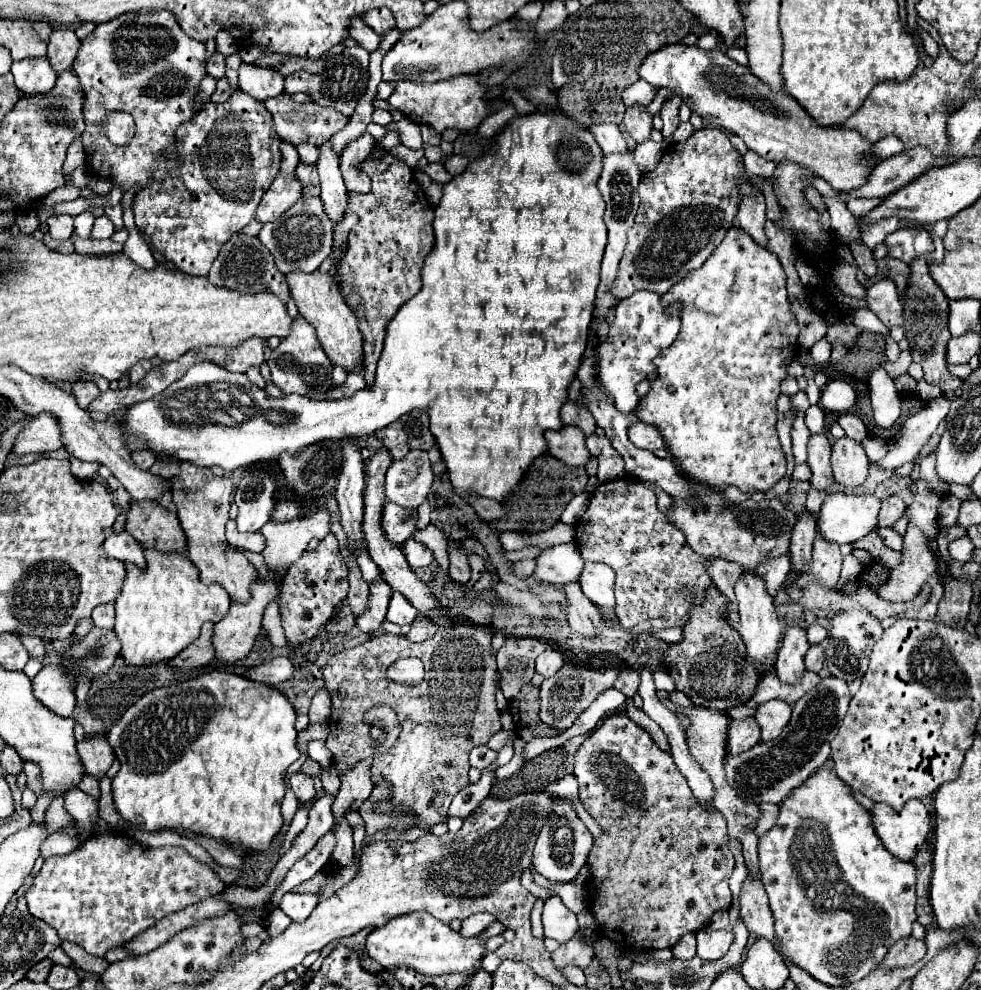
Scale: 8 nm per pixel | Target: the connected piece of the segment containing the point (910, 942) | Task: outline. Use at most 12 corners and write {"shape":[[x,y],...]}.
{"shape":[[913,935],[899,939],[885,969],[909,967],[923,959],[927,943]]}

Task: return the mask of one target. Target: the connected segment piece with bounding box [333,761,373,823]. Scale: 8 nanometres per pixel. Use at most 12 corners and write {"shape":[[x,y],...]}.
{"shape":[[359,761],[341,775],[333,807],[341,823],[373,789],[371,761]]}

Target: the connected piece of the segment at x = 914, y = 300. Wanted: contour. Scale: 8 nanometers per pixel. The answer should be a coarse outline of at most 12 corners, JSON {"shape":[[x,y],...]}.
{"shape":[[927,259],[909,265],[905,337],[925,381],[955,391],[947,371],[949,299]]}

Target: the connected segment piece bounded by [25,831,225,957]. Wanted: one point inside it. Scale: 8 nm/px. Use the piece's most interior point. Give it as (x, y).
(110, 889)

